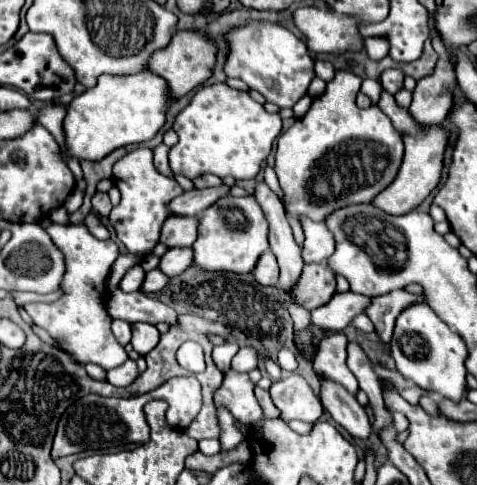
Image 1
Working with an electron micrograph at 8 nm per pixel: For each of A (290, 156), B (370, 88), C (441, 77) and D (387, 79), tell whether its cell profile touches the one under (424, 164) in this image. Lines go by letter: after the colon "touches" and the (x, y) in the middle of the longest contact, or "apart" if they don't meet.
A: touches (402, 146)
B: touches (379, 97)
C: touches (417, 122)
D: touches (388, 91)

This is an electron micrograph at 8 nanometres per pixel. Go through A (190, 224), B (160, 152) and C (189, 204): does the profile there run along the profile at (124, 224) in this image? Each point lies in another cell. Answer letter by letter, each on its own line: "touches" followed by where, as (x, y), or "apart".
A: touches (161, 228)
B: touches (158, 169)
C: touches (170, 201)

